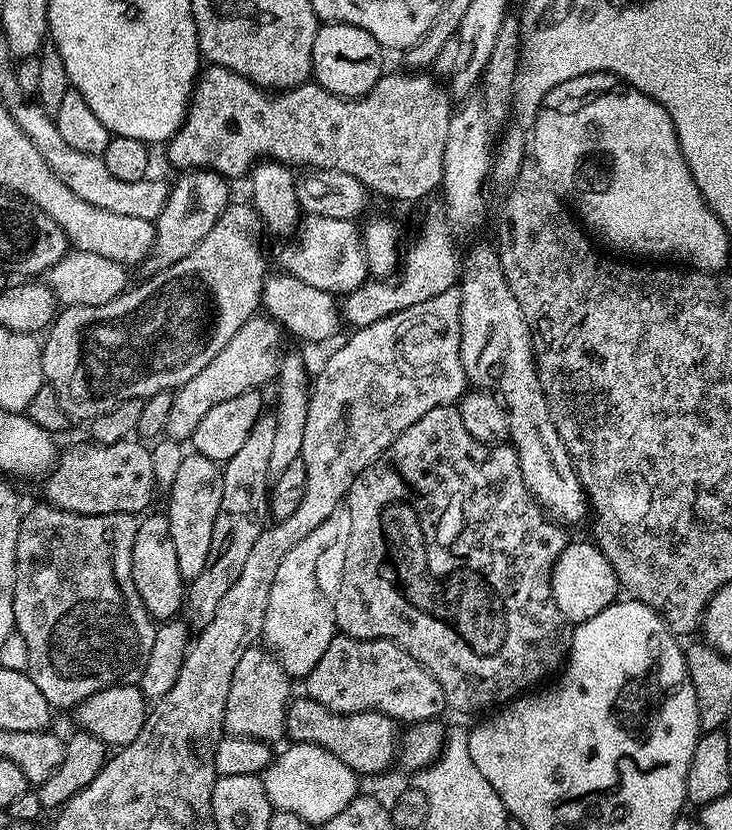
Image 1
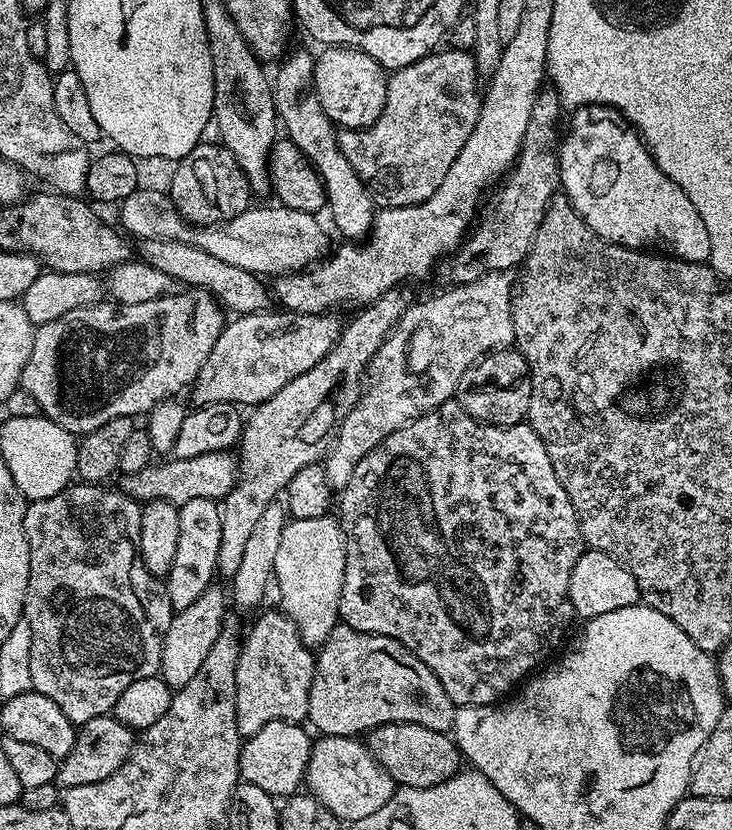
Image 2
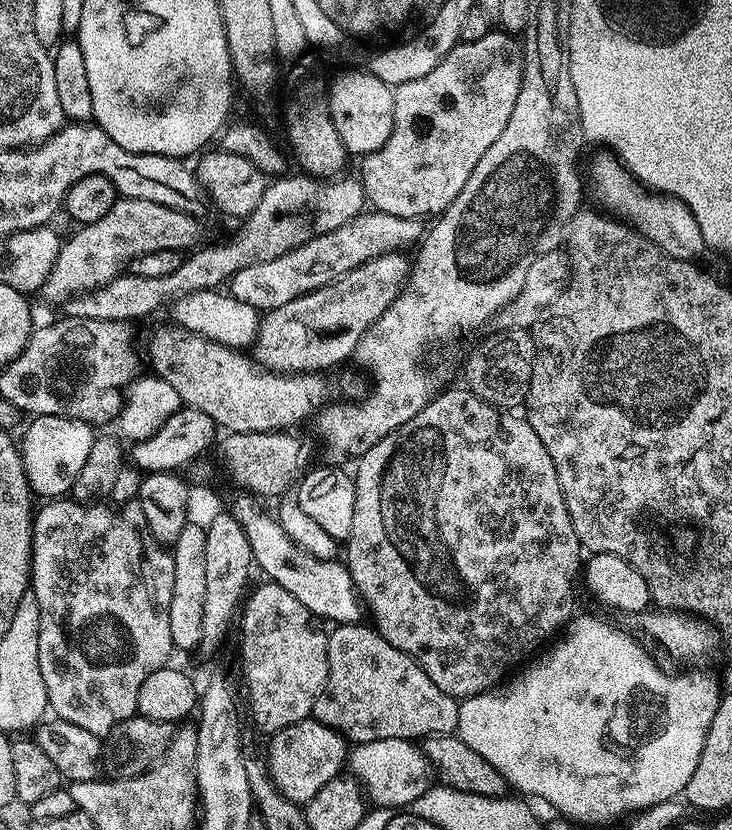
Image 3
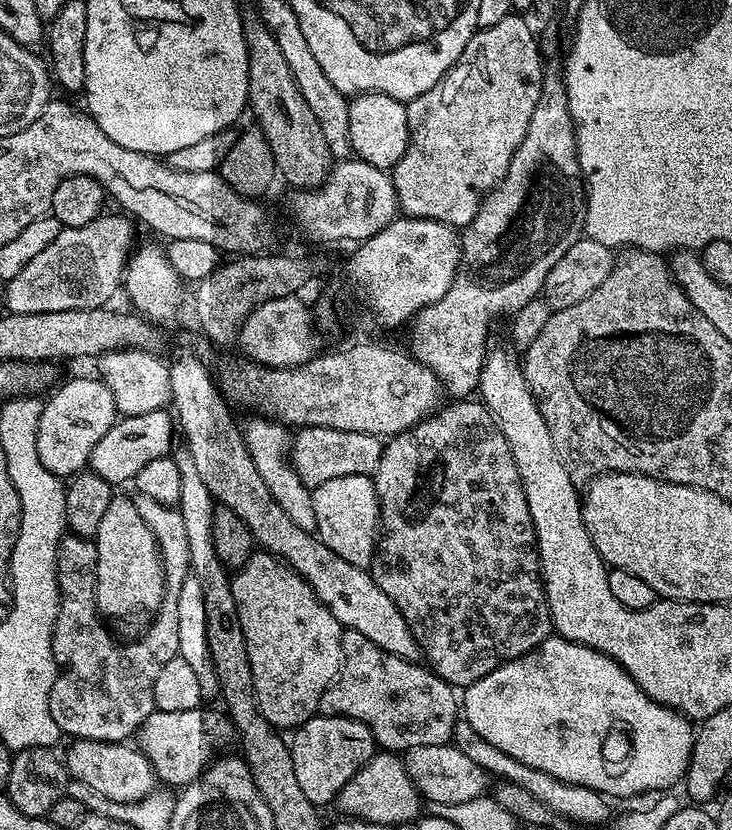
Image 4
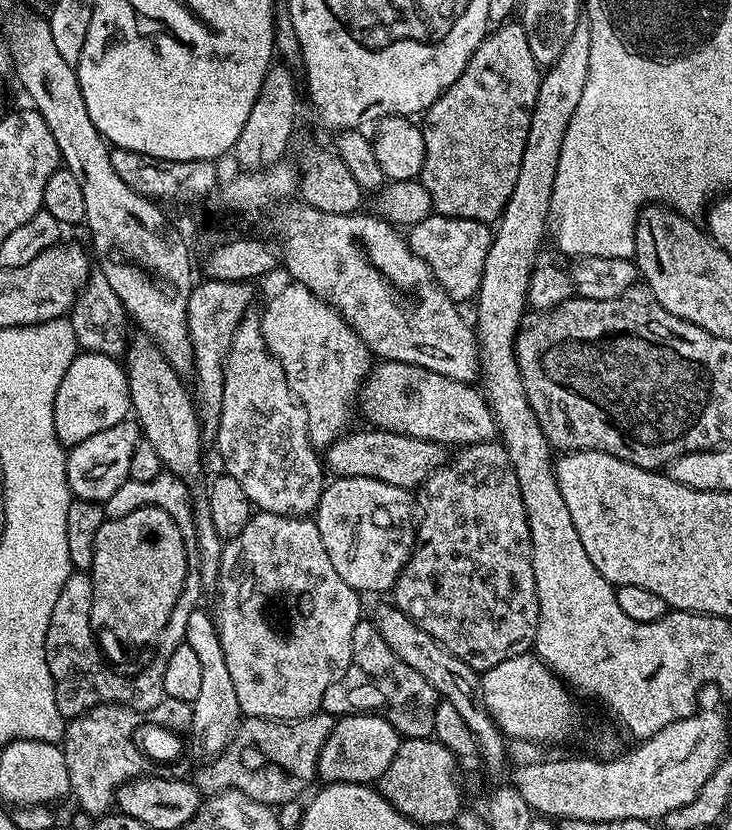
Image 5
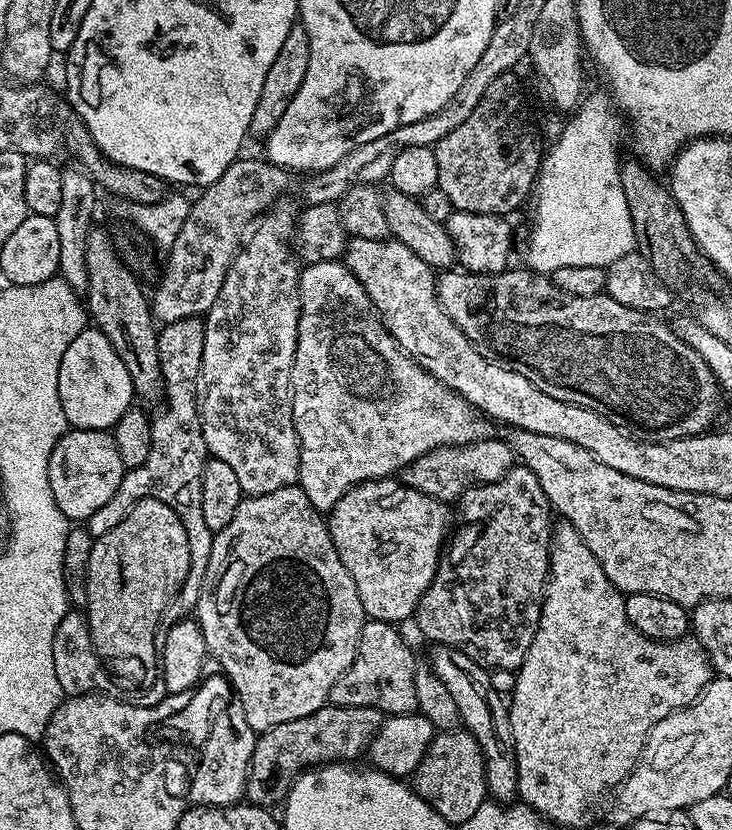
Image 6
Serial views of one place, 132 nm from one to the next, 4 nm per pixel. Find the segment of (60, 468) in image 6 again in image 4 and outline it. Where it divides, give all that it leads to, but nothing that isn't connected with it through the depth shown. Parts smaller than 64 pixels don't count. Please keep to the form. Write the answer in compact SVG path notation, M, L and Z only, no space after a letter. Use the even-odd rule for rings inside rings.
M159 408L150 410L150 414L134 414L117 419L106 434L94 446L90 461L90 471L98 478L102 478L107 484L119 486L127 485L149 462L154 458L162 458L173 451L172 432L174 436L174 416L171 411Z

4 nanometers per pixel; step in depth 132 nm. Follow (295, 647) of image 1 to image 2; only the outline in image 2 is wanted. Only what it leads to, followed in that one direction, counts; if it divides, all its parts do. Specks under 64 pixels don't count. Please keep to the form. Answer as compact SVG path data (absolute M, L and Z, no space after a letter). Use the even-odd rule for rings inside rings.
M335 515L318 518L289 519L282 530L278 545L278 555L274 558L274 588L280 591L280 604L285 616L289 616L298 630L298 634L309 646L319 646L326 642L330 630L334 630L340 620L340 595L344 581L344 567L348 550L344 543L344 527Z

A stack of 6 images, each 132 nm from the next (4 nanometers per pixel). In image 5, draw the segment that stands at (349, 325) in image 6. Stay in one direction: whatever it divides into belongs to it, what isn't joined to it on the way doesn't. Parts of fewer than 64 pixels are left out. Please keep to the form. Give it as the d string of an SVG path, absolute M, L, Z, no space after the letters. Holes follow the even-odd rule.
M295 282L288 285L265 306L264 312L259 313L262 338L270 350L270 354L282 366L286 374L286 382L290 390L302 402L308 415L308 438L312 447L317 450L326 450L332 443L349 431L354 416L354 401L357 399L364 379L374 367L374 354L358 338L340 313L332 305L326 303L321 296L315 296L306 286Z

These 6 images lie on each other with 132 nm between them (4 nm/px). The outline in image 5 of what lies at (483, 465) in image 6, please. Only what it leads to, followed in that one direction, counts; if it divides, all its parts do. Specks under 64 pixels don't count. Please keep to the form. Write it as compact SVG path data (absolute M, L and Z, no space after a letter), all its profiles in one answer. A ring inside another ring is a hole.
M349 430L344 435L339 436L323 453L323 463L333 477L374 478L378 482L386 482L390 486L416 490L424 483L425 478L435 468L440 467L446 459L446 453L444 453L446 448L443 444L435 444L422 438L410 438L406 434L394 434L379 430L367 431Z

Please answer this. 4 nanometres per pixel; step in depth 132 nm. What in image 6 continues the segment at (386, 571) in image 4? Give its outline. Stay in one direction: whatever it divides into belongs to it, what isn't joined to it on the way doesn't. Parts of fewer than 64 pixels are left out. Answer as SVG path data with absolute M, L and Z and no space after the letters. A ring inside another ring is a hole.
M523 466L512 467L505 476L498 478L498 482L479 484L466 490L458 501L458 507L460 507L460 525L457 528L455 525L454 531L443 549L440 565L436 567L434 578L426 590L426 594L422 594L420 605L416 608L414 623L420 627L421 634L432 644L454 646L454 650L462 650L462 654L466 654L466 658L474 658L474 662L478 662L478 666L483 668L515 673L526 658L526 650L530 650L530 642L534 642L534 634L538 630L538 622L542 614L544 587L548 584L548 557L554 527L554 520L551 520L548 515L553 515L554 509L548 503L546 494L542 490L542 482L538 482L536 475Z

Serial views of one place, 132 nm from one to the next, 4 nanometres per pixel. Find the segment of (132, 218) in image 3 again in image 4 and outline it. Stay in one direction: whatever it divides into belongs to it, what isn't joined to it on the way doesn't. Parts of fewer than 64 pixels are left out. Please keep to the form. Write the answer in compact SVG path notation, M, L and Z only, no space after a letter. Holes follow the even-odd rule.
M101 214L94 222L86 222L86 226L73 228L61 227L58 238L37 254L31 262L22 266L22 271L14 274L12 280L7 281L4 292L5 309L18 314L50 314L54 310L82 310L83 308L102 308L109 303L115 292L119 293L124 279L124 267L128 264L128 257L134 251L132 244L132 228L129 217L108 216Z

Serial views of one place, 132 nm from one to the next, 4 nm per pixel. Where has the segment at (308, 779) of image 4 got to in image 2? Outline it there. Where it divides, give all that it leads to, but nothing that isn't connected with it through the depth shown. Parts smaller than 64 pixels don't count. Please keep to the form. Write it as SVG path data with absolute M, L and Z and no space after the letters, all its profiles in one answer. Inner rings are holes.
M291 720L270 722L270 726L262 726L258 734L247 737L240 745L239 779L246 784L253 784L266 790L266 794L277 798L287 798L301 791L308 774L308 763L312 753L313 737L308 737L309 729Z

